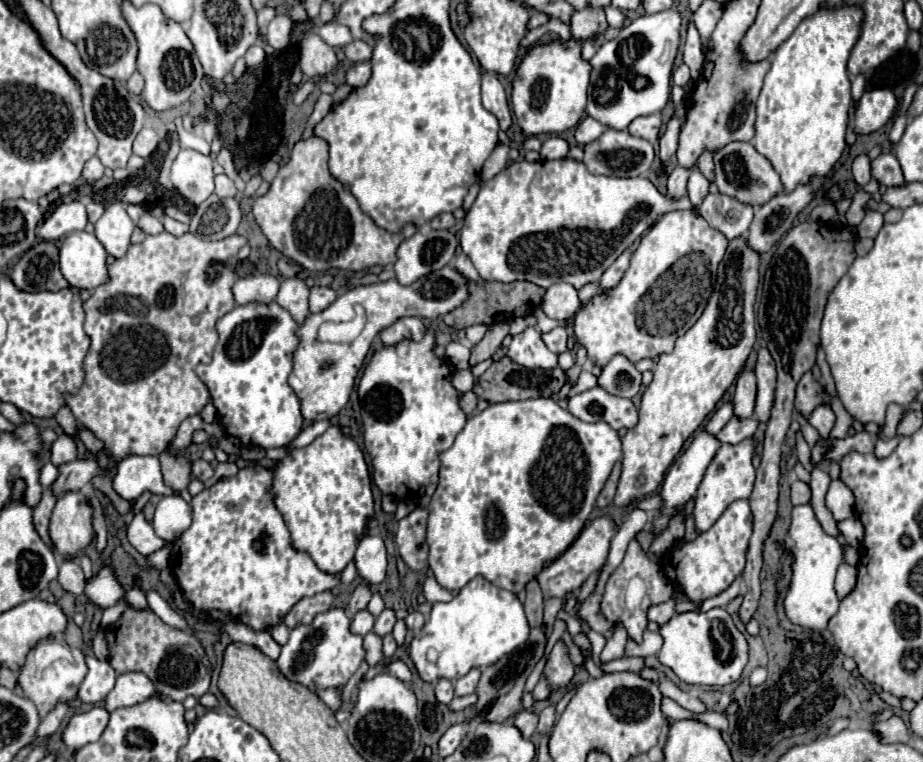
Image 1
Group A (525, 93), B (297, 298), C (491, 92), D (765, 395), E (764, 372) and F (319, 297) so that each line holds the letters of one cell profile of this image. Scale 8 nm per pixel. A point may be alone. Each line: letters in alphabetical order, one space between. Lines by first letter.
A
B
C
D E
F

